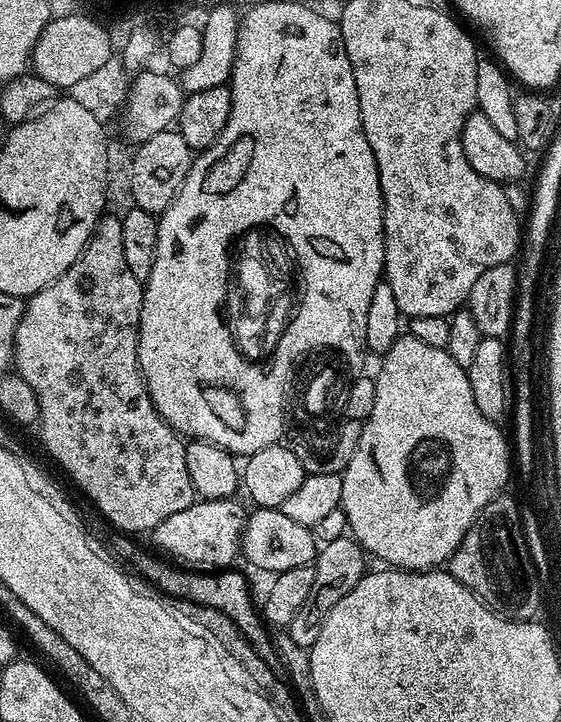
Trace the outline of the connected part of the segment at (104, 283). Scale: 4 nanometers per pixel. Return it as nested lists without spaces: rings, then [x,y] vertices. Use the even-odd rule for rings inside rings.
[[[105,214],[100,217],[96,229],[92,231],[92,237],[86,242],[82,254],[78,254],[74,266],[70,266],[70,270],[66,270],[66,274],[62,274],[50,286],[46,286],[35,292],[33,296],[27,297],[24,313],[18,322],[18,330],[14,334],[14,342],[12,343],[15,375],[22,377],[38,398],[38,406],[40,407],[38,429],[40,428],[40,440],[44,443],[45,450],[60,463],[61,470],[88,495],[89,502],[114,527],[120,528],[116,530],[124,534],[136,534],[132,532],[151,533],[152,529],[158,526],[158,522],[166,522],[166,518],[178,514],[178,510],[186,510],[186,506],[190,506],[197,499],[194,486],[190,482],[190,470],[186,470],[185,441],[158,414],[158,410],[148,393],[144,375],[138,366],[138,330],[140,329],[143,293],[142,281],[134,278],[130,266],[126,266],[126,254],[122,251],[120,216]]]

